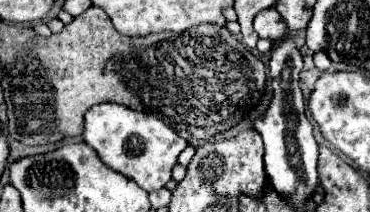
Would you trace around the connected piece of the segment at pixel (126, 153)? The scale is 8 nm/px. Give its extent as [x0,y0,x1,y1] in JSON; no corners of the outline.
[83,102,187,192]

